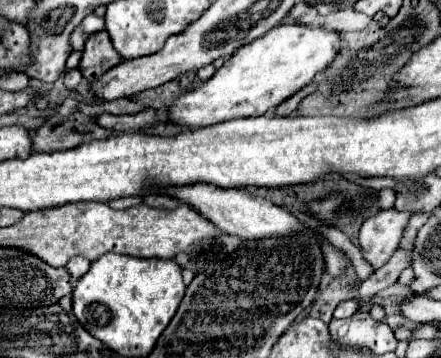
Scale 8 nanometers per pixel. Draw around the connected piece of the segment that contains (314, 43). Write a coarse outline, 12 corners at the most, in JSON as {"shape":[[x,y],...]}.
{"shape":[[281,22],[241,46],[169,118],[261,116],[333,62],[341,34]]}

